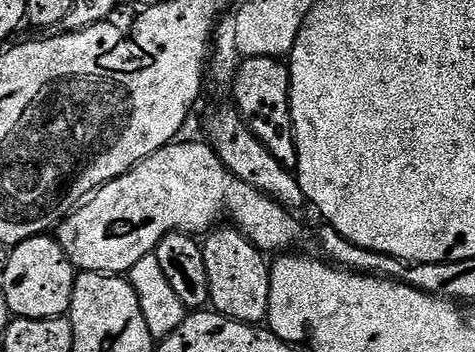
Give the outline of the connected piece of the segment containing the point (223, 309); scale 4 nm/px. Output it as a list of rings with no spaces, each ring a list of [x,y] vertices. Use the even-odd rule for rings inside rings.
[[[233,225],[214,228],[202,240],[201,246],[205,257],[205,273],[209,273],[210,306],[220,315],[238,323],[262,324],[269,309],[271,269],[268,256],[252,245]]]

